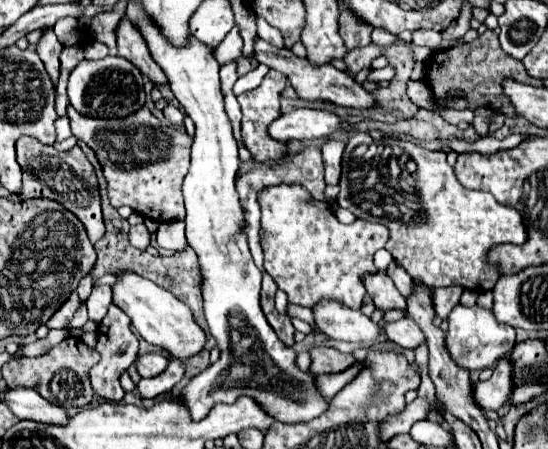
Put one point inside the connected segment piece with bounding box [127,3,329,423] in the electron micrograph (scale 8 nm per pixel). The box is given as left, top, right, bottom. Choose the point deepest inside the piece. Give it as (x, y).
(254, 362)

